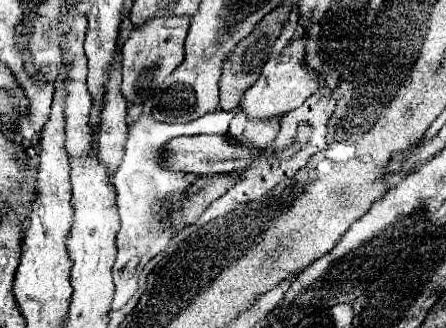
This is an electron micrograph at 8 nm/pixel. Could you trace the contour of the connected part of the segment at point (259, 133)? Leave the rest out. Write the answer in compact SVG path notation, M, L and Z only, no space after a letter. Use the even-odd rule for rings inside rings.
M237 116L233 118L227 136L247 148L257 148L257 150L265 150L273 144L275 136L279 132L279 120L267 120L267 124L263 124L263 120L247 120L247 116Z

